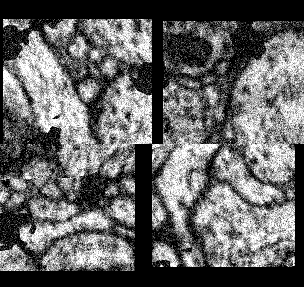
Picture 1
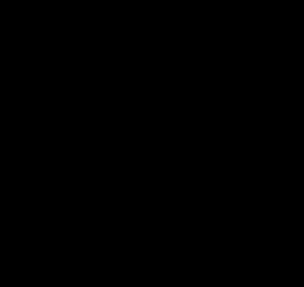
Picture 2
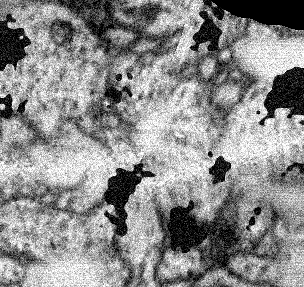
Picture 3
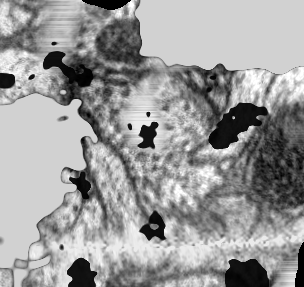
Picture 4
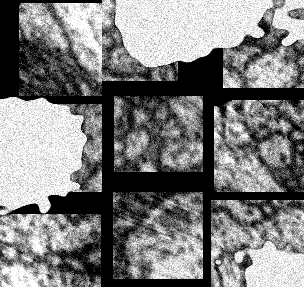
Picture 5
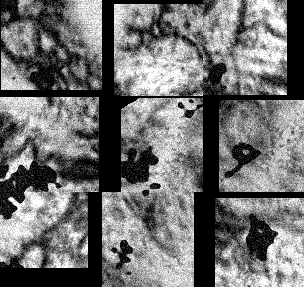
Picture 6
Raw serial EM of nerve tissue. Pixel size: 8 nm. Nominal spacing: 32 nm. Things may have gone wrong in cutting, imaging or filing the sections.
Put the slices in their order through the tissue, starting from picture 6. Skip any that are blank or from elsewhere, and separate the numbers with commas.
6, 5, 3, 1, 4

